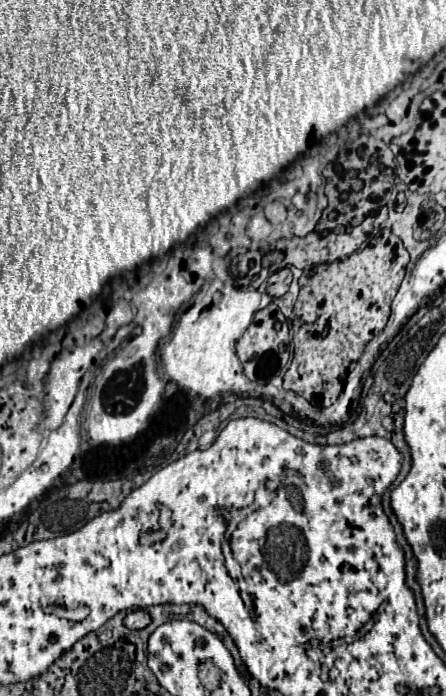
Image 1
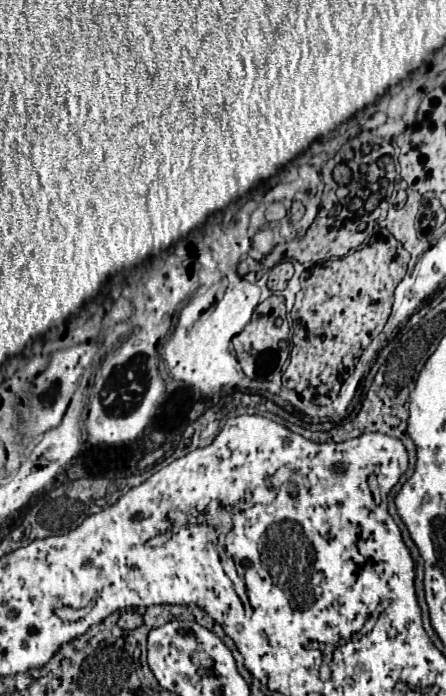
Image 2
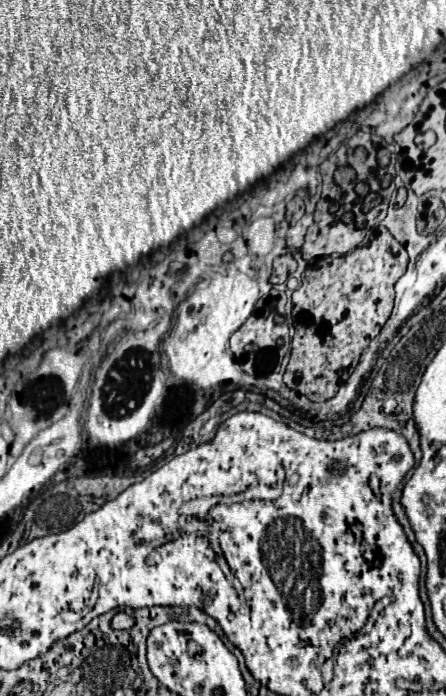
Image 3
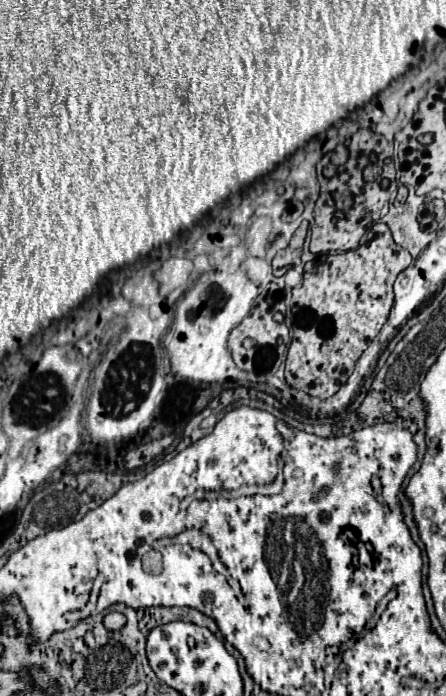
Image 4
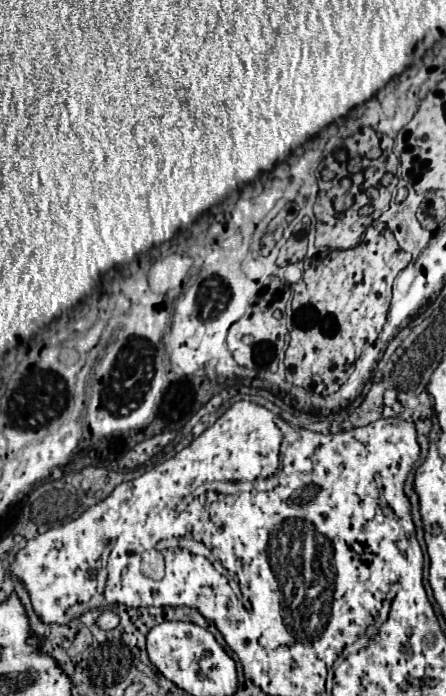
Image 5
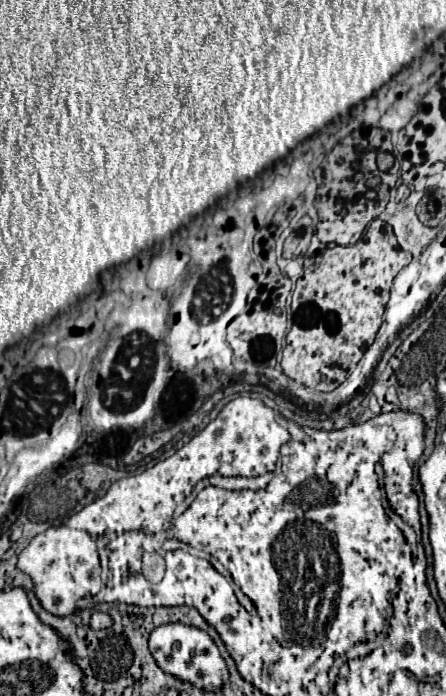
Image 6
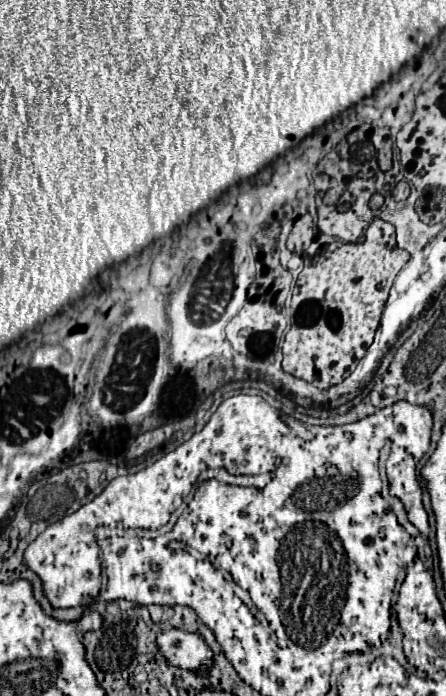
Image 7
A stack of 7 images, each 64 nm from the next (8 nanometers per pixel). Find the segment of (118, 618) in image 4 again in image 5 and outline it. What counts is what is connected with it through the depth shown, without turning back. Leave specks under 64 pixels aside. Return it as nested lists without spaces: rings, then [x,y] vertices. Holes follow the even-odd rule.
[[[102,612],[100,616],[98,616],[98,620],[96,620],[96,626],[100,626],[102,630],[112,630],[112,628],[116,628],[116,624],[120,622],[120,618],[116,616],[116,612]]]

